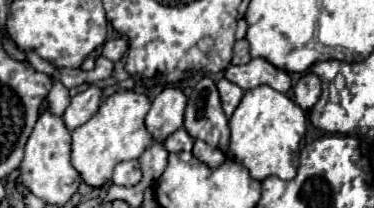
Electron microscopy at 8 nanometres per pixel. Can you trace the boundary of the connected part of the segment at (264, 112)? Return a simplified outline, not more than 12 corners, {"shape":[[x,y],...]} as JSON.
{"shape":[[270,86],[230,118],[230,156],[254,180],[292,180],[306,114]]}

